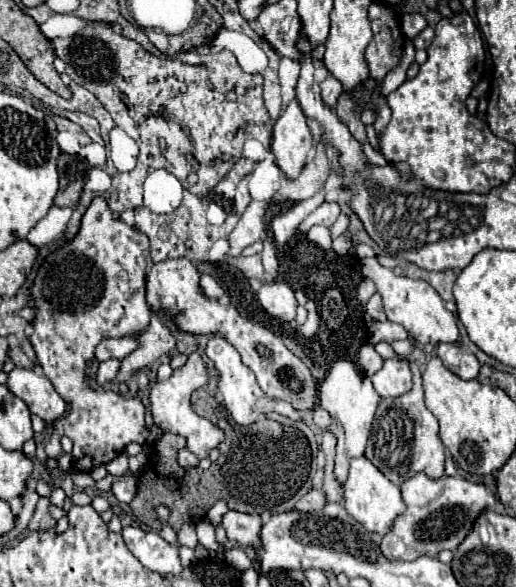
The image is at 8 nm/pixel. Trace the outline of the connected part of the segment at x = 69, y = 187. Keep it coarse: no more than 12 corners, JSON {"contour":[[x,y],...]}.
{"contour":[[60,154],[56,206],[76,208],[88,164]]}

